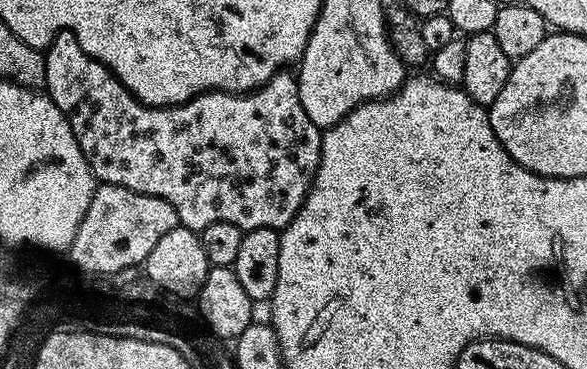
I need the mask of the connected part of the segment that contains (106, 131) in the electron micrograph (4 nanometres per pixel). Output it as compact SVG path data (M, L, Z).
M74 33L54 34L44 56L45 92L68 119L72 135L76 135L80 151L84 151L99 182L156 195L172 203L179 226L195 231L208 227L208 223L236 223L243 231L256 227L282 231L300 211L320 168L324 133L308 119L300 104L298 78L293 72L278 73L252 93L201 93L183 105L155 107L136 100L104 63L92 59L80 47Z

